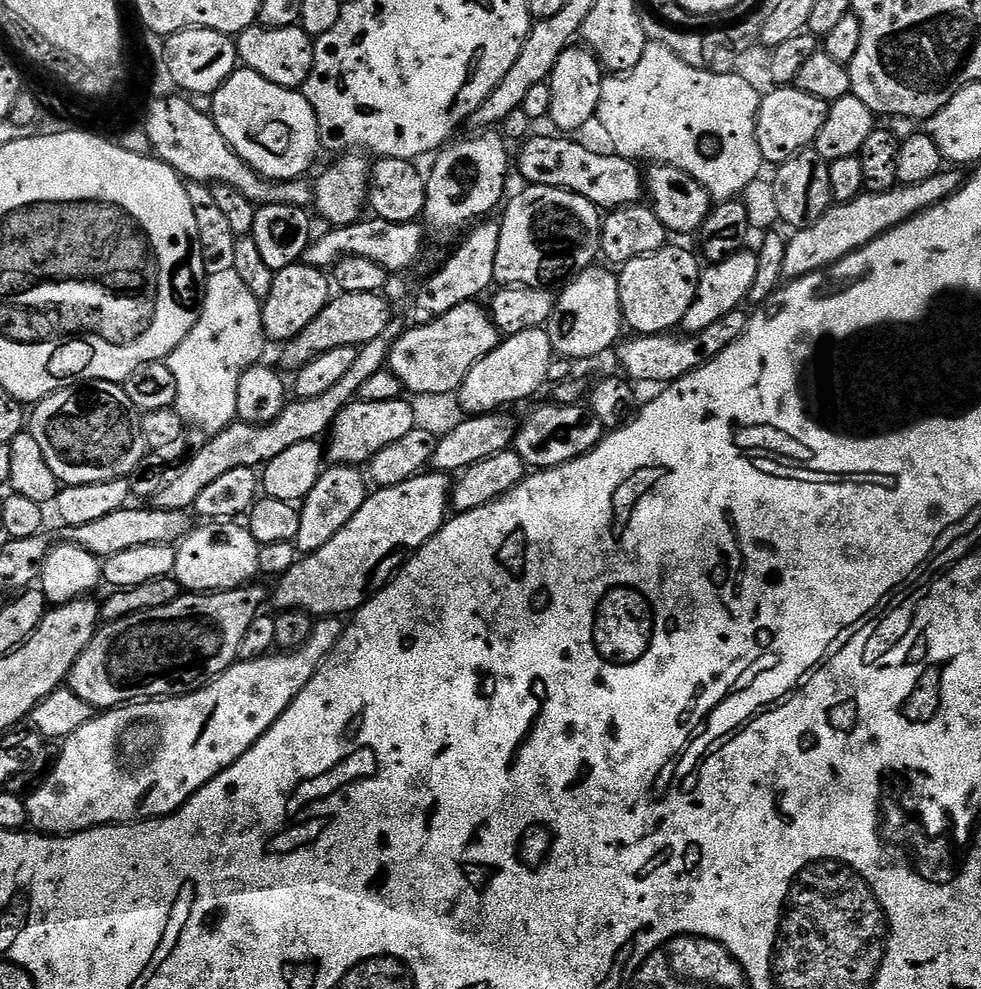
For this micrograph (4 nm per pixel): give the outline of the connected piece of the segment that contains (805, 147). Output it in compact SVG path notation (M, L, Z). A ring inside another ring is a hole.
M776 86L773 92L765 91L760 101L758 118L756 119L756 137L758 138L758 150L760 159L765 165L779 166L790 162L799 152L809 151L815 145L818 134L823 128L823 123L828 118L830 109L829 101L822 98L814 98L814 94L806 94L801 88L795 86Z

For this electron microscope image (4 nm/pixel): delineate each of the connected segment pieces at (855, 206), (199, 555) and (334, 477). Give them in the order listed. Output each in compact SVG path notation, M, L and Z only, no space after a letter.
M942 170L934 174L934 178L926 178L926 182L900 184L885 192L863 191L858 198L845 204L833 203L828 213L818 222L807 228L797 228L786 240L786 259L782 262L784 280L791 282L810 276L815 272L823 272L825 268L833 268L842 258L862 250L870 242L885 236L891 228L897 228L912 220L918 214L930 210L934 206L949 200L962 185L959 171Z
M204 522L201 528L193 527L176 548L176 571L174 579L185 593L225 592L231 588L243 588L257 579L260 567L258 554L261 545L252 537L252 531L240 522Z
M347 465L325 467L314 490L310 490L310 494L302 501L298 534L294 541L297 553L307 554L322 550L322 546L326 546L326 542L330 542L330 538L334 538L334 534L338 534L338 530L342 530L342 526L346 526L346 522L350 522L354 514L358 514L358 510L362 510L369 495L369 481L359 467Z

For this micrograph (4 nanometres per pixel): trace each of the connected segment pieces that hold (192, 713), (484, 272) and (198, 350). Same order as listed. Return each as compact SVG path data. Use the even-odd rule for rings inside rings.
M340 618L317 619L312 637L295 652L240 660L231 664L221 676L187 696L133 702L93 715L82 730L63 741L61 748L64 749L52 773L41 782L40 789L32 797L27 797L28 824L40 834L70 836L87 828L130 824L172 815L198 789L206 787L218 773L225 772L256 745L258 738L267 734L270 726L278 722L280 715L324 665L334 646L338 646L345 627L345 621Z
M496 222L486 223L477 223L471 229L473 232L457 246L456 253L421 286L420 293L415 293L414 300L416 298L416 304L425 312L425 317L435 318L454 310L454 306L479 301L480 295L493 287L494 258L498 258L500 225Z
M234 269L207 277L204 282L204 302L196 325L182 338L166 363L174 382L178 382L178 394L174 405L176 413L185 425L201 428L209 437L217 436L238 417L238 382L247 368L261 363L266 337L262 326L262 302L250 294L249 288Z

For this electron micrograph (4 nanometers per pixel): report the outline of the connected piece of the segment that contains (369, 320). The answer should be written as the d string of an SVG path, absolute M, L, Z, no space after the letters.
M340 292L333 295L328 305L298 334L293 340L287 341L280 352L281 369L292 368L299 370L305 368L314 358L326 354L326 350L338 350L338 346L350 346L359 349L361 346L374 342L386 330L386 326L394 319L393 305L390 304L381 293L374 294L350 294Z

